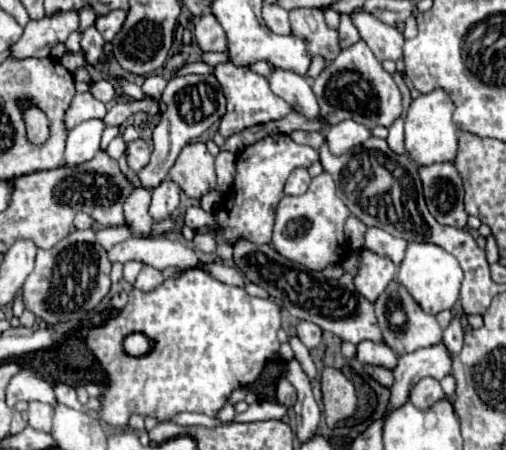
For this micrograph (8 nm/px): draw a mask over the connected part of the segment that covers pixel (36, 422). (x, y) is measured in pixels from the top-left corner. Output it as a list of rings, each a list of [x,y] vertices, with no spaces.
[[[30,403],[28,407],[28,425],[36,431],[42,431],[42,433],[48,433],[50,427],[52,427],[52,407],[46,405],[46,403]]]

